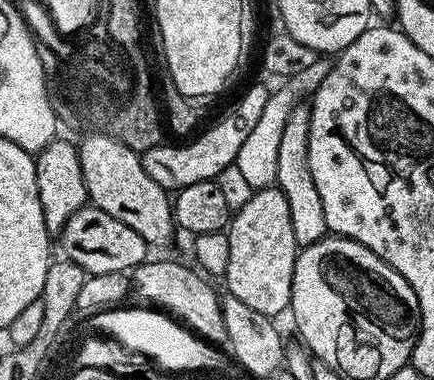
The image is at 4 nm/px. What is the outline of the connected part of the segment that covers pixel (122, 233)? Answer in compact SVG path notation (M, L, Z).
M86 205L66 221L63 231L59 232L58 239L64 246L63 254L70 261L74 261L88 275L101 275L102 273L131 272L132 268L149 258L150 248L148 242L130 225L122 225L110 213L97 207Z

